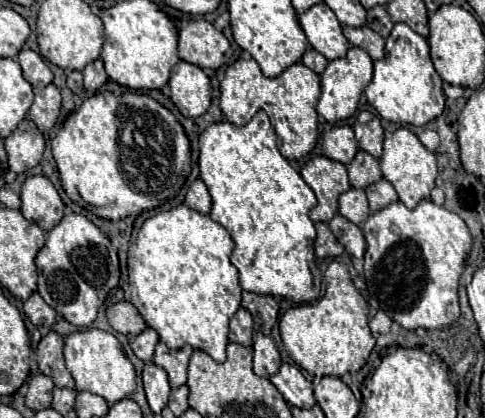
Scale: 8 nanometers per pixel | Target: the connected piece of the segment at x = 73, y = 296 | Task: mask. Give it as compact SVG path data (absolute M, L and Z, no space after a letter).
M69 213L47 233L45 247L37 253L39 293L71 325L87 327L95 321L109 291L119 283L119 259L107 235L103 235L85 215Z

